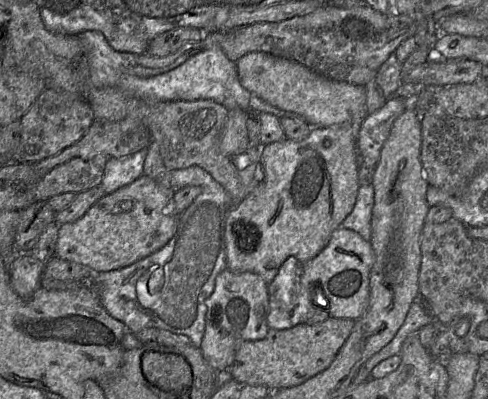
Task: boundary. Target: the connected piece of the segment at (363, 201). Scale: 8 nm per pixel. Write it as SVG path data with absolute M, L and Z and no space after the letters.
M360 185L355 206L340 227L357 232L365 240L371 236L371 216L374 205L372 185Z

